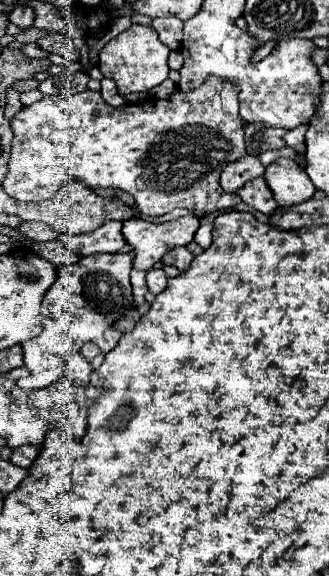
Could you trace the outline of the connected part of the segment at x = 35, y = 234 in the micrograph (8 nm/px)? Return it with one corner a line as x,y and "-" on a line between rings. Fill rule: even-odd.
22,222
22,226
18,230
36,242
46,242
46,240
58,238
58,232
42,222

